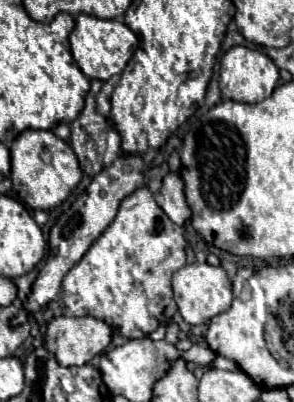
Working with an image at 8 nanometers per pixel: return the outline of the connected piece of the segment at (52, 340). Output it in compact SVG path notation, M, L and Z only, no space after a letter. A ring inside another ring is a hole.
M60 316L50 322L44 344L46 344L46 348L50 348L50 352L56 354L56 358L62 366L82 366L108 348L108 344L112 342L112 332L114 332L112 326L108 326L106 322L92 318L92 316L82 316L82 318Z

